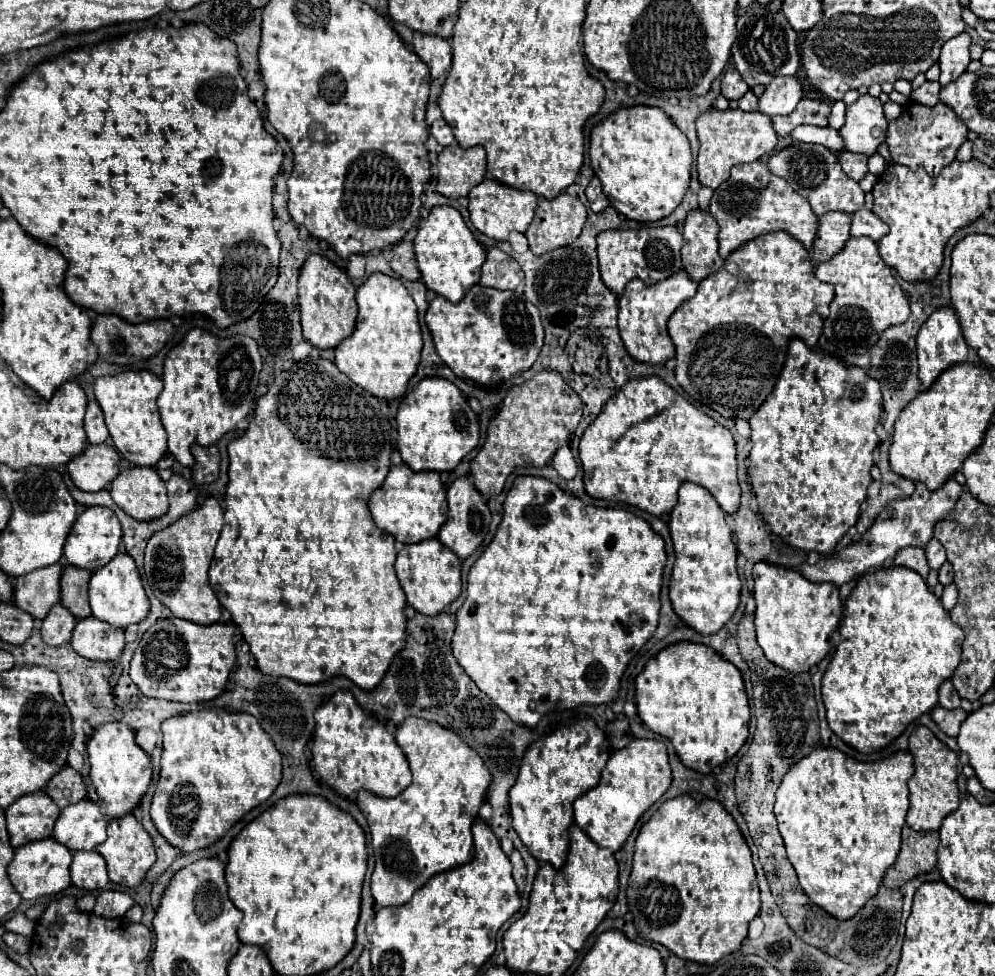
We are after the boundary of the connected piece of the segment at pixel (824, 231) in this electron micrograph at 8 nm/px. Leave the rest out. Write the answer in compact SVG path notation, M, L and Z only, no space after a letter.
M830 211L822 215L818 219L818 233L812 247L812 259L822 263L836 255L850 239L850 221L852 215L842 211Z

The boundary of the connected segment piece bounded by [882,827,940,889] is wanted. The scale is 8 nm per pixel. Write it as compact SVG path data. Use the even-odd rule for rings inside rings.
M910 827L902 829L902 847L896 863L884 875L884 887L900 889L906 881L920 873L932 871L936 867L940 833L938 831L914 831Z

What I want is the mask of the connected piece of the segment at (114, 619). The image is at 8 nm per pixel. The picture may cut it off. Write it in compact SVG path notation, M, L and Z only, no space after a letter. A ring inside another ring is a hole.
M118 553L110 563L106 563L106 567L100 567L98 571L92 573L88 583L88 597L90 597L92 615L96 619L102 619L122 629L126 629L130 623L140 623L148 615L148 607L150 607L136 563L126 553Z

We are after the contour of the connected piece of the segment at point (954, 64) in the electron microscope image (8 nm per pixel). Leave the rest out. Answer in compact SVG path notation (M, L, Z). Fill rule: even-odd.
M962 31L960 35L956 35L954 39L948 39L940 51L940 85L948 85L950 81L954 81L956 77L960 77L968 63L970 63L970 47L972 39L966 31Z

